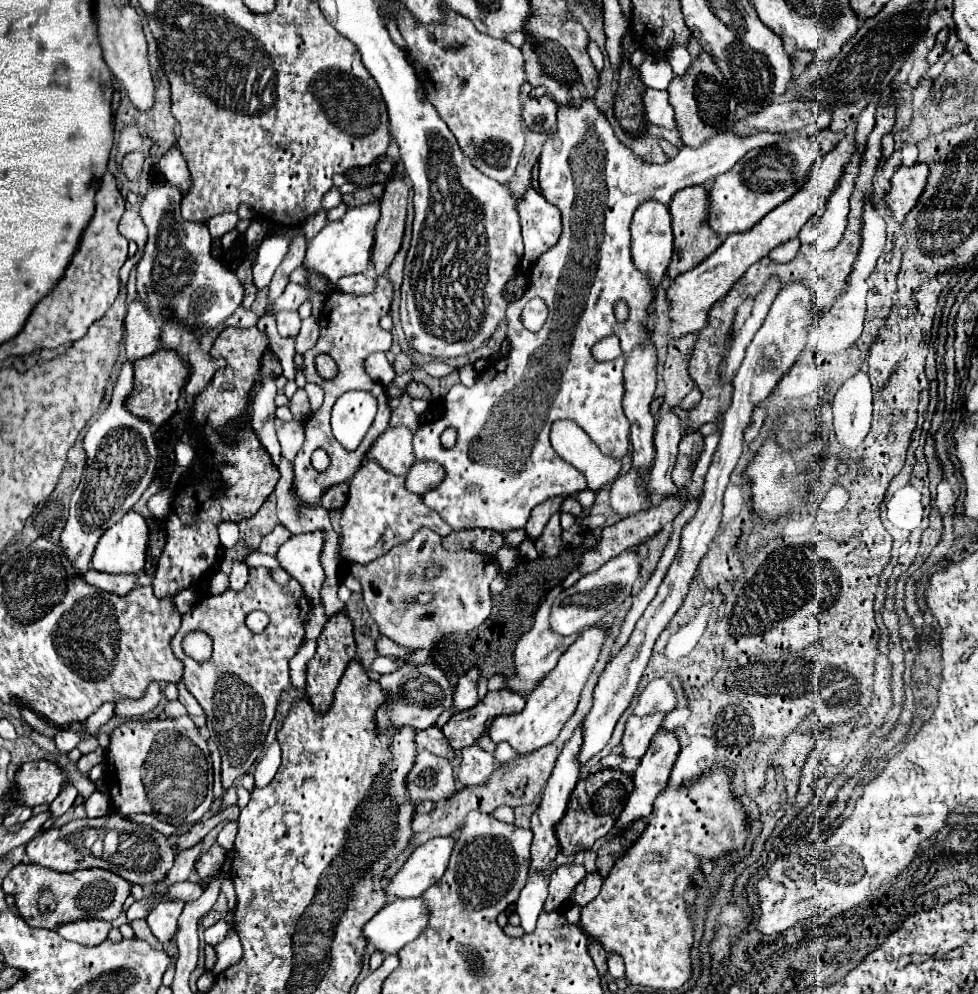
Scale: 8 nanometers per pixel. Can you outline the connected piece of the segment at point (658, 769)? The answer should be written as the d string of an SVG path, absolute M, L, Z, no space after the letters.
M664 730L664 732L660 732L660 734L654 736L654 740L652 740L648 752L642 756L640 766L636 768L636 772L634 772L634 776L632 776L632 780L634 780L634 792L630 794L630 798L628 798L628 802L626 802L626 806L624 806L624 812L620 814L614 832L620 832L622 828L626 828L628 824L632 824L634 820L638 820L638 818L642 818L642 816L648 816L648 814L652 812L652 802L654 802L654 798L664 790L664 786L668 784L670 772L672 772L674 762L676 762L676 758L678 758L678 752L680 752L680 742L676 740L676 732Z

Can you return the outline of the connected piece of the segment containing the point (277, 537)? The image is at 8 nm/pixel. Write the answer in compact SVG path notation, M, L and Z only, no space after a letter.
M278 524L278 528L274 530L274 532L270 532L268 536L264 536L262 538L262 544L260 544L260 552L262 554L276 554L278 552L278 548L290 538L292 534L288 534L288 530L282 526L282 524Z

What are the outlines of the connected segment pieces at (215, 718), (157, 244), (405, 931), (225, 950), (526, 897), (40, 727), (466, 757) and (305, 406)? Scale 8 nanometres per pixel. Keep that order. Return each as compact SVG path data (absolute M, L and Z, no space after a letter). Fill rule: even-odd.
M252 568L248 584L242 592L226 590L220 596L206 596L198 602L198 606L192 612L186 612L182 618L182 626L172 640L172 650L174 650L174 656L180 658L184 664L182 682L190 690L190 694L200 702L200 706L204 708L210 740L214 740L220 750L222 788L230 788L236 778L246 774L262 752L264 736L266 736L268 726L274 718L276 702L278 702L282 690L286 690L290 686L290 664L288 662L294 658L300 644L304 642L304 624L302 622L306 620L310 610L312 610L312 604L304 596L304 590L300 588L300 584L296 580L290 580L288 584L282 586L272 578L268 568ZM252 610L264 610L270 616L270 624L266 626L266 630L262 634L252 634L244 624L246 614ZM190 632L204 632L212 638L214 654L210 660L196 662L194 658L186 656L186 652L182 648L182 640Z
M162 182L162 184L154 184L148 188L142 206L140 206L140 216L148 228L148 242L144 248L144 254L136 266L136 288L140 298L146 302L146 306L150 306L156 316L158 322L162 326L162 346L166 348L178 348L180 346L180 334L190 326L200 326L204 332L208 328L214 328L218 324L222 324L242 302L244 298L244 286L242 282L236 278L236 274L228 268L222 268L220 262L216 262L210 256L210 234L206 224L192 224L186 222L180 216L180 200L182 194L178 188L172 188L172 184ZM164 308L172 308L174 310L174 318L162 318L162 310Z
M404 898L404 900L394 900L386 904L366 926L364 926L364 936L368 938L370 944L376 946L376 950L384 954L398 954L402 946L408 942L416 940L420 932L428 926L428 906L424 904L422 898Z
M232 928L230 934L226 936L226 940L216 946L216 954L218 954L218 962L216 962L216 966L212 968L214 974L220 974L220 972L224 972L226 968L230 968L232 964L240 962L242 946L240 946L240 940L238 940L234 928Z
M530 872L526 886L520 892L520 898L516 902L516 912L522 920L522 928L526 932L534 932L536 920L540 912L544 910L544 900L548 896L548 880L542 872Z
M20 708L20 714L22 714L22 718L34 728L34 730L38 730L38 732L42 732L42 734L46 734L46 736L54 736L54 734L58 734L60 730L58 728L50 728L48 724L44 724L32 710L28 710L28 708Z
M468 746L462 750L462 762L458 770L458 780L464 786L482 784L496 768L494 752L486 752L480 746Z
M298 388L298 392L294 394L294 398L290 400L290 412L294 416L294 420L302 422L304 418L308 418L308 412L310 412L310 402L308 402L308 396L306 396L306 390L304 388Z

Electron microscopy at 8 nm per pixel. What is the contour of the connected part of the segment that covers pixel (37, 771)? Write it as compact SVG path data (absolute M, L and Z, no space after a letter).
M48 760L28 762L16 772L18 800L30 808L50 804L60 794L64 784L68 784L68 774L58 764Z

